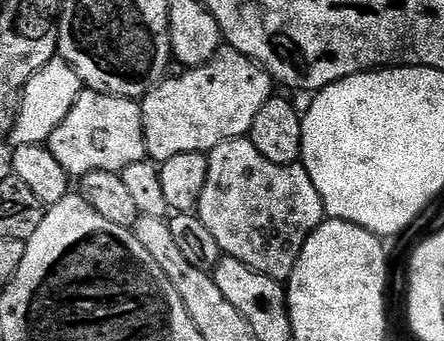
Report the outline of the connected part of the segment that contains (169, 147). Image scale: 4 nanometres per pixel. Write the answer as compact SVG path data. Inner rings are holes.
M228 44L222 45L221 49L215 52L215 56L207 60L207 64L186 69L181 73L185 74L179 75L178 78L166 77L164 82L160 82L155 89L140 99L145 125L145 148L148 157L158 164L183 152L205 154L227 140L246 137L255 124L255 116L259 116L259 108L263 108L263 104L267 104L275 94L273 77L252 58L239 53L234 46Z

